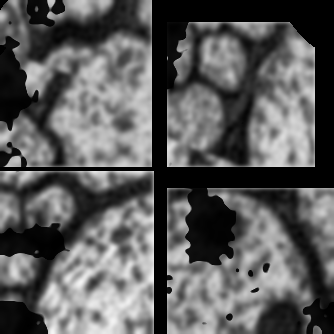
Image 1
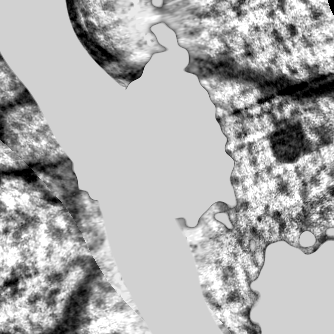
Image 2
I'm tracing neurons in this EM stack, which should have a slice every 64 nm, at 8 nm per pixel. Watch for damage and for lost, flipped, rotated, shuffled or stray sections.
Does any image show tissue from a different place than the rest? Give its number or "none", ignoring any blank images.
none

